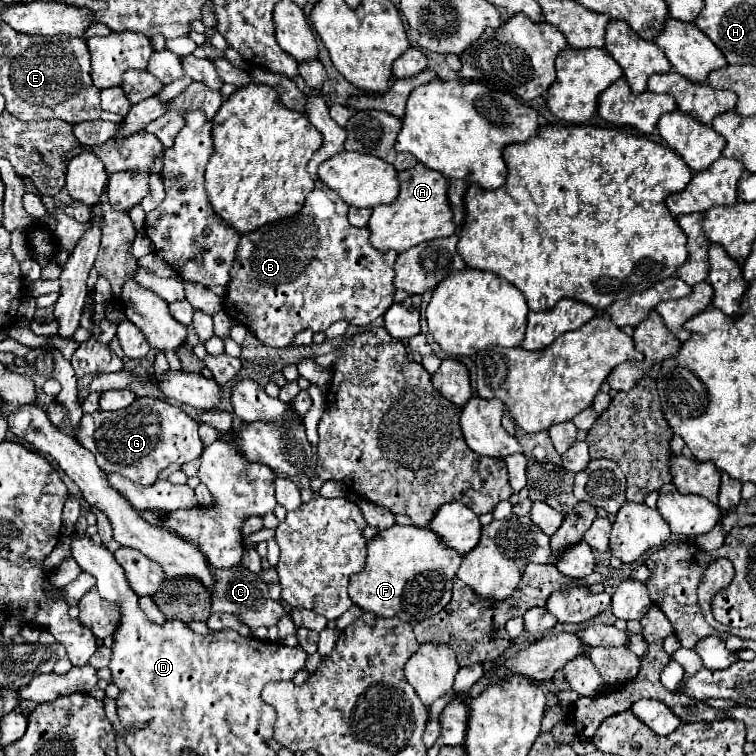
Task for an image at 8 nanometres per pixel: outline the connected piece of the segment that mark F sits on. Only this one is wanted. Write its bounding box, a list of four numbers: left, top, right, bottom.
[348,525,462,623]

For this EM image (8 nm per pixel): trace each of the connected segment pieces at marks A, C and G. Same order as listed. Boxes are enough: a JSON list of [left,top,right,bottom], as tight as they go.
[[368,163,456,253],[210,565,284,631],[72,397,204,485]]

